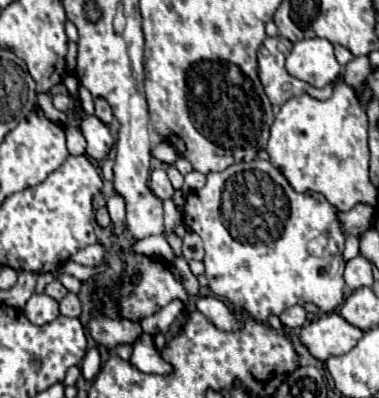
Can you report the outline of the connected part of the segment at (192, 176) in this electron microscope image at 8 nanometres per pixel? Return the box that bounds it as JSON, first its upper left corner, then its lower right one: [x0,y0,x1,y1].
[182,171,206,193]

